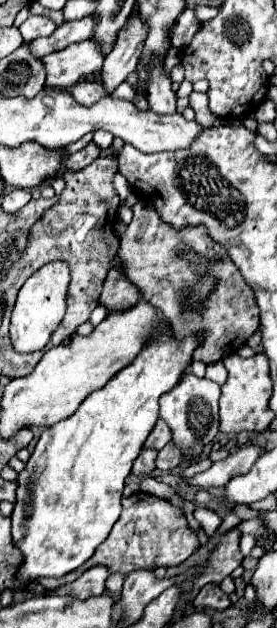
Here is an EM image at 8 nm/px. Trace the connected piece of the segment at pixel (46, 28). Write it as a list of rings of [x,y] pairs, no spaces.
[[[29,16],[29,18],[19,26],[19,30],[21,30],[25,42],[33,42],[35,38],[51,36],[51,34],[57,30],[57,24],[55,24],[51,18],[47,18],[47,16]]]

